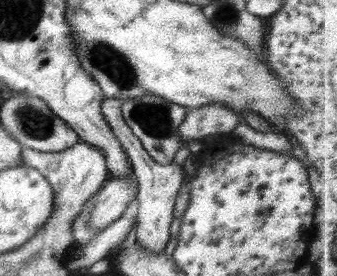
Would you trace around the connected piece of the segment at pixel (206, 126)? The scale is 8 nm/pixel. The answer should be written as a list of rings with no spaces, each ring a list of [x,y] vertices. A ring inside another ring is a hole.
[[[208,103],[189,109],[178,128],[178,135],[184,144],[190,139],[201,139],[208,135],[222,137],[231,134],[241,122],[243,115],[224,103]]]

